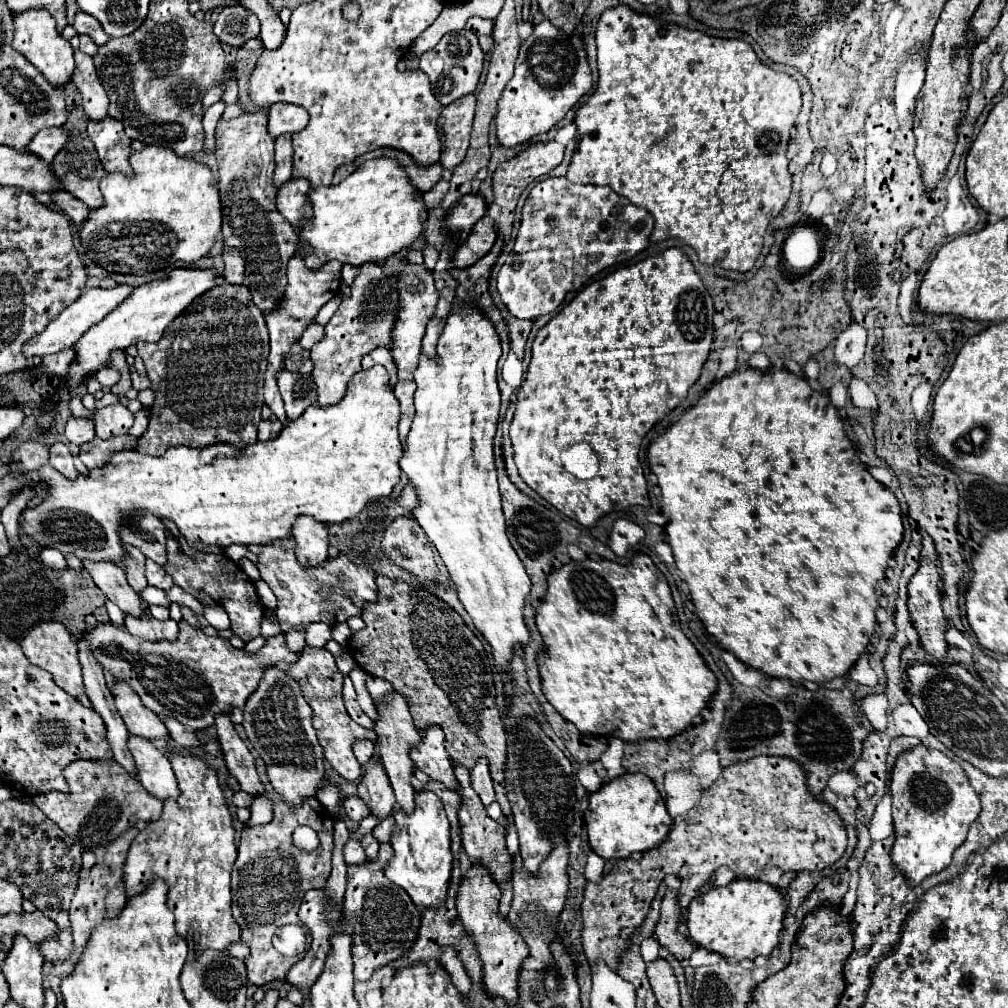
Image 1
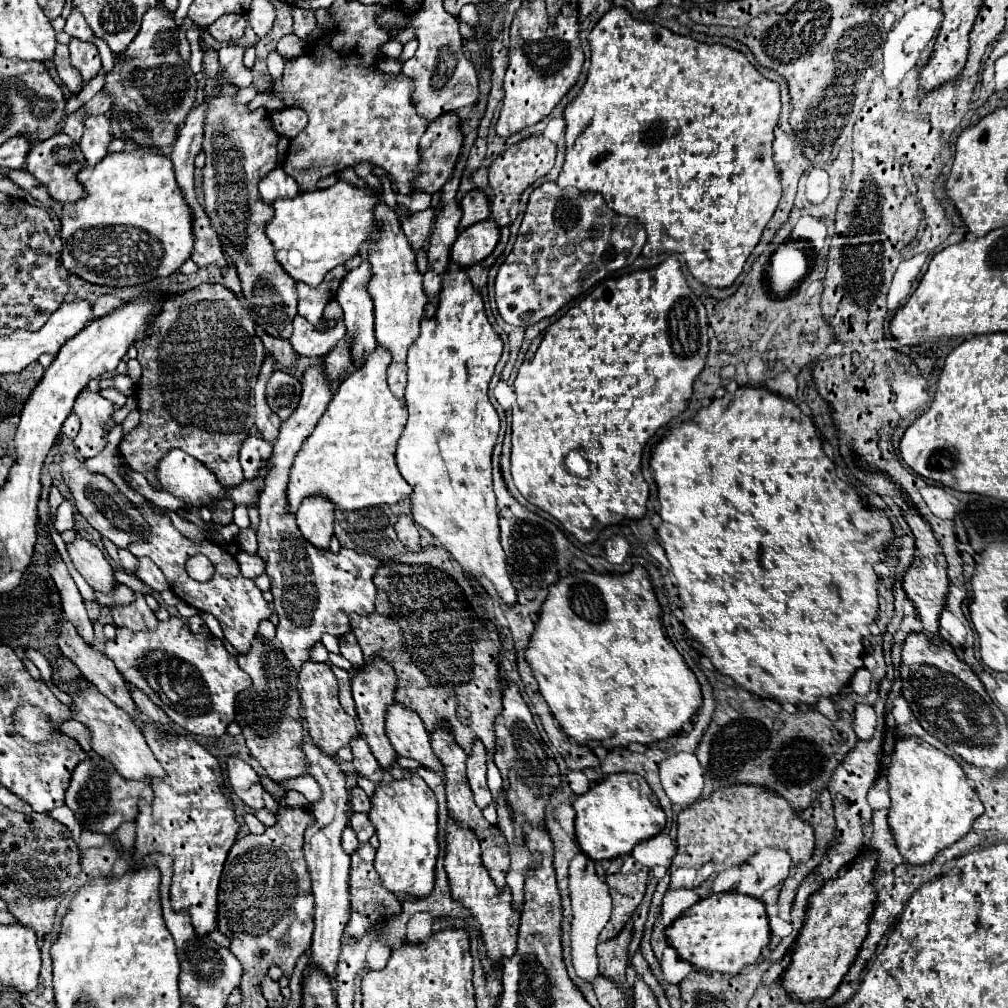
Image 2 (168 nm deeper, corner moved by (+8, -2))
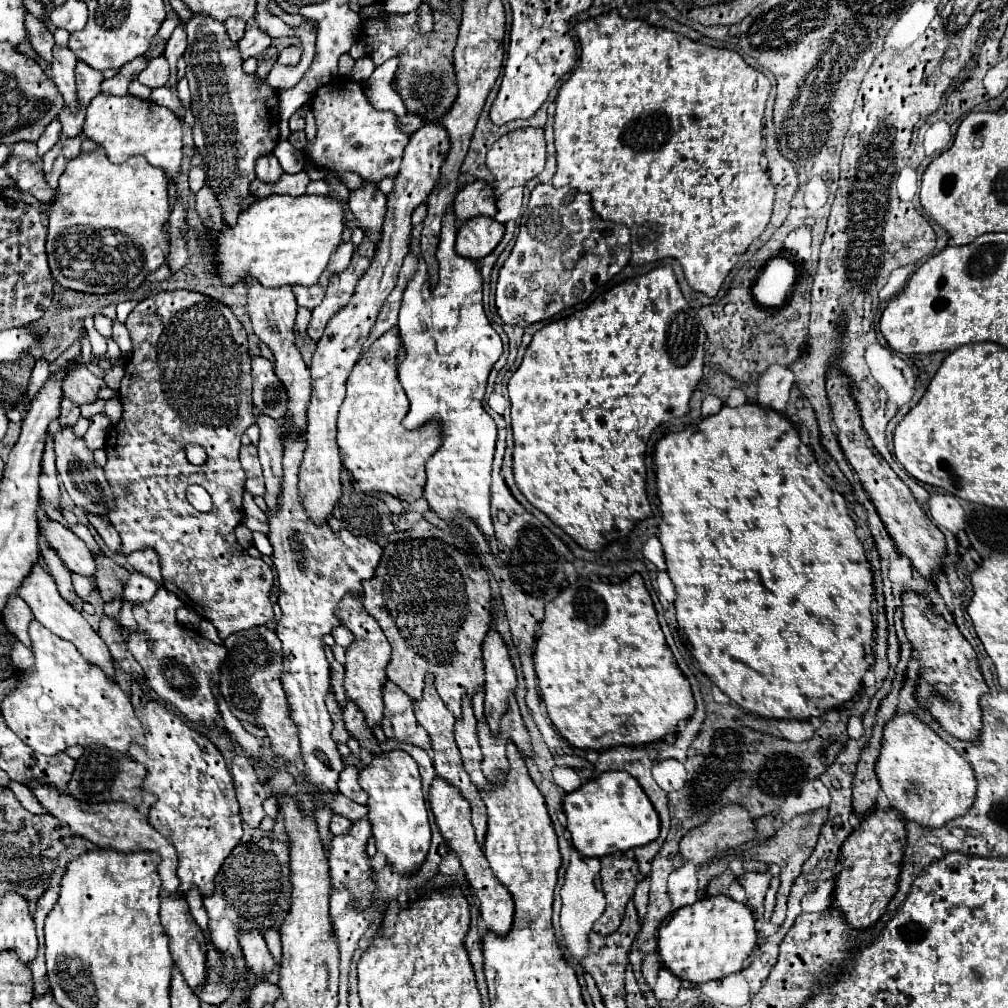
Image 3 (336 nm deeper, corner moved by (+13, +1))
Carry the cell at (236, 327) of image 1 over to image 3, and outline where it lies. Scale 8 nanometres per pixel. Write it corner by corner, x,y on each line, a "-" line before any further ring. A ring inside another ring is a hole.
197,291
155,293
137,303
125,327
133,341
133,357
125,365
125,377
119,387
123,417
111,427
105,443
105,475
117,505
117,509
109,513
109,521
121,535
121,553
129,555
147,547
155,549
161,559
165,589
175,593
201,617
209,619
221,639
249,627
265,625
273,619
269,601
273,573
263,559
249,557
233,535
233,529
243,521
241,497
245,471
239,463
239,439
255,421
247,333
225,303
197,295
-
187,445
201,445
207,453
207,461
203,465
191,465
185,457
-
191,483
201,485
213,497
213,509
209,513
193,509
185,499
185,491

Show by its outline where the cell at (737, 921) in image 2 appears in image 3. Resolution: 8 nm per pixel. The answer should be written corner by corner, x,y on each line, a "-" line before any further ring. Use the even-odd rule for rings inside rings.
705,895
693,905
673,911
659,927
657,933
659,957
677,977
691,983
705,983
711,979
723,979
743,969
745,959
757,945
755,919
745,903
731,899
729,895

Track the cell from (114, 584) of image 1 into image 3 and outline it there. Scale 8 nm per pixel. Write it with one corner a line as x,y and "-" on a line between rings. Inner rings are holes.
39,517
39,529
45,535
47,543
59,553
59,557
65,561
65,565
79,575
93,577
97,571
97,563
85,541
81,541
71,529
67,529
61,523
41,519

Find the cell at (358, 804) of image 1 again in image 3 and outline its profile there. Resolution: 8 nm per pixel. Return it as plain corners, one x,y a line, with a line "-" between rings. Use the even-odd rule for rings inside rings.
353,765
343,767
341,777
339,777
339,791
355,803
361,803
361,805
367,803
367,795
359,785
359,771

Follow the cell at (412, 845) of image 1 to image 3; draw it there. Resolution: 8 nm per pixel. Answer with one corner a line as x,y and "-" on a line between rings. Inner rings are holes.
389,751
383,755
375,755
371,759
371,763
365,769
361,769
359,785
369,795
369,801
367,801
369,815
367,817
369,817
369,823
373,827
377,851
385,855
387,865
395,867
397,873
413,875
425,863
429,843
431,843
431,827
429,827
429,819
427,819
427,805
425,805
425,799
421,793
421,777
419,777
417,763
405,751

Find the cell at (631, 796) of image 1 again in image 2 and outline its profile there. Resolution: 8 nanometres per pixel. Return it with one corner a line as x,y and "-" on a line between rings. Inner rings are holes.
610,774
586,794
576,796
572,806
576,808
576,840
580,850
594,862
630,854
638,842
660,834
666,826
666,816
658,798
638,774

